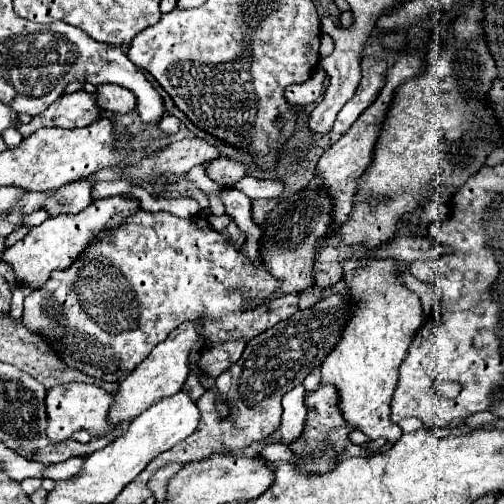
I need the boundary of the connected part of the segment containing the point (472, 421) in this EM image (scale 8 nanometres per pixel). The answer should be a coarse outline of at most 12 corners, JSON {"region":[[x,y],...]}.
{"region":[[481,411],[466,418],[471,428],[489,424],[499,418],[490,411]]}

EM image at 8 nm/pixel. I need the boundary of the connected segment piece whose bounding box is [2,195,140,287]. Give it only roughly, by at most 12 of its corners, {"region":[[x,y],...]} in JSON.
{"region":[[128,195],[32,227],[4,251],[16,281],[42,287],[90,241],[140,209]]}

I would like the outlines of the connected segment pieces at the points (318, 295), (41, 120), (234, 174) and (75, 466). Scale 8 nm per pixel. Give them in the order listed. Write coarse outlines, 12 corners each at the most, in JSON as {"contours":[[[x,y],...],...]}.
{"contours":[[[316,285],[298,293],[298,309],[312,307],[324,299],[330,289]],[[62,95],[32,117],[30,131],[42,127],[85,127],[100,119],[96,95]],[[224,157],[206,165],[208,177],[234,185],[246,175],[244,163]],[[84,457],[52,465],[44,477],[60,481],[72,479],[82,469]]]}

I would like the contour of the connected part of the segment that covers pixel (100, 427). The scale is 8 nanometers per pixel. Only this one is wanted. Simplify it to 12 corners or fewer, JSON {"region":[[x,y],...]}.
{"region":[[90,383],[46,395],[50,439],[80,429],[92,437],[120,425],[108,419],[114,393]]}

